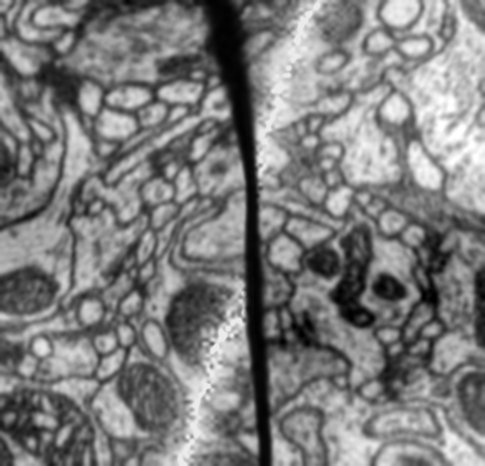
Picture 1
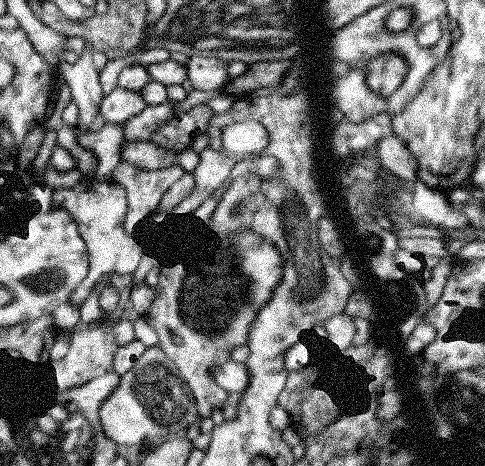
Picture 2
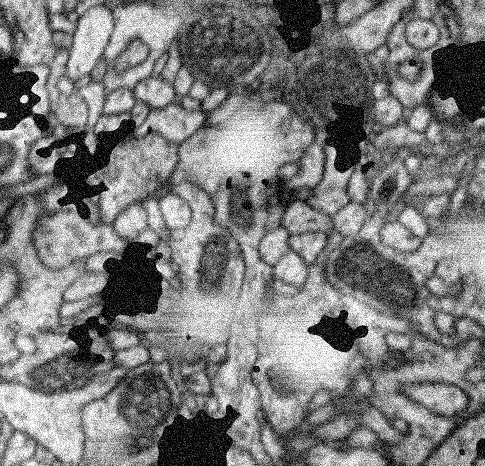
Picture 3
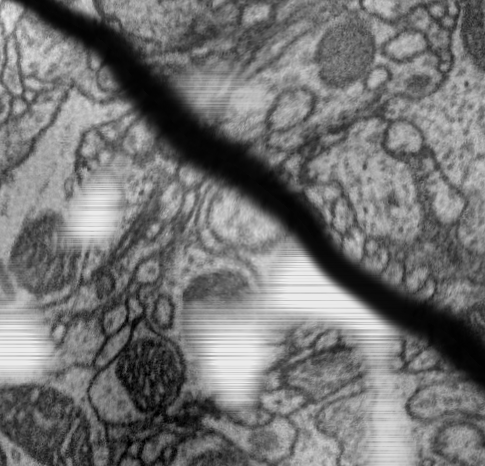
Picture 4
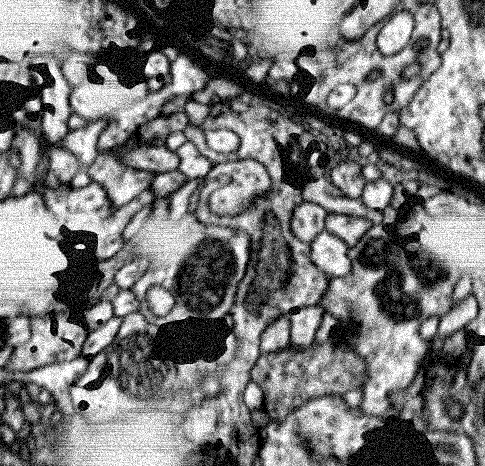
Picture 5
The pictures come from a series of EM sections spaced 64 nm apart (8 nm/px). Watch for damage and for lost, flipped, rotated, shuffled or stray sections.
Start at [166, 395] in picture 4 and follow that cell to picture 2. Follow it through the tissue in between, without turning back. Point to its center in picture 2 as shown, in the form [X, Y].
[155, 400]

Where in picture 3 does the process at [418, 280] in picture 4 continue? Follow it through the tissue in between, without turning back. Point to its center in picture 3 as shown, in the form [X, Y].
[393, 235]

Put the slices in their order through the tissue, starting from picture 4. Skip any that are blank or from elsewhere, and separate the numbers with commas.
4, 1, 5, 2, 3

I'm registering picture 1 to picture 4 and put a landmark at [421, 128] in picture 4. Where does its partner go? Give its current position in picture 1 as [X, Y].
[412, 95]

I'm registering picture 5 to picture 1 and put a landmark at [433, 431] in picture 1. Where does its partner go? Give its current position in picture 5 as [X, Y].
[465, 462]

